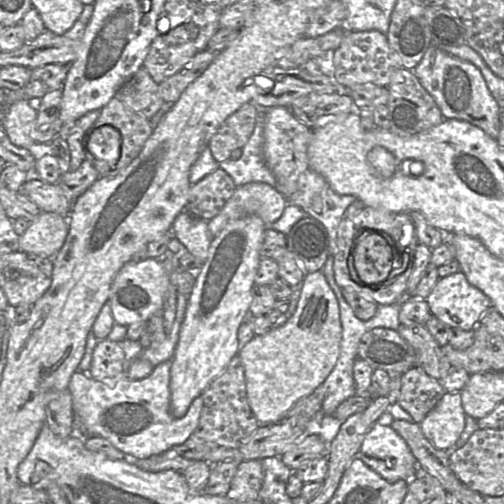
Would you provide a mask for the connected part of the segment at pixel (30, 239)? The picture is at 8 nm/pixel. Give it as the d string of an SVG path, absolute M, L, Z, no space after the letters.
M41 211L19 236L19 251L53 259L62 248L68 232L68 217Z

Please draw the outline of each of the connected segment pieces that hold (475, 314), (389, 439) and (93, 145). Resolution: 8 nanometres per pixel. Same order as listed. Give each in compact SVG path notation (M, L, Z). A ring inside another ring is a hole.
M459 270L439 278L426 299L430 313L450 328L475 329L481 316L492 307L491 300L472 286Z
M379 422L365 435L357 457L390 483L410 481L418 475L419 463L404 439Z
M111 125L95 129L87 139L86 149L96 158L114 167L120 157L121 134Z

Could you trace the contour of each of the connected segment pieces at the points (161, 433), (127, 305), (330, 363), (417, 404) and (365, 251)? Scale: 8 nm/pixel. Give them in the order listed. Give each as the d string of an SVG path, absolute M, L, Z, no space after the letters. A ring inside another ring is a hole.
M172 359L164 361L141 380L131 380L122 371L115 386L108 386L75 371L68 387L72 395L74 417L78 418L87 435L106 438L125 454L138 459L161 454L173 446L183 444L198 427L203 398L201 395L195 398L183 417L174 417L170 409L171 366Z
M170 257L146 258L142 262L127 262L115 275L109 300L115 323L128 327L137 322L146 322L151 316L162 310L164 295L170 284L172 272Z
M306 273L300 292L294 314L283 325L263 335L255 335L239 351L245 371L248 403L260 425L280 422L300 399L310 395L325 381L339 357L342 336L339 304L323 273Z
M412 367L401 376L398 404L420 424L446 393L441 383L421 368Z
M377 233L362 238L353 252L354 268L365 284L379 284L393 270L393 254L388 241Z

